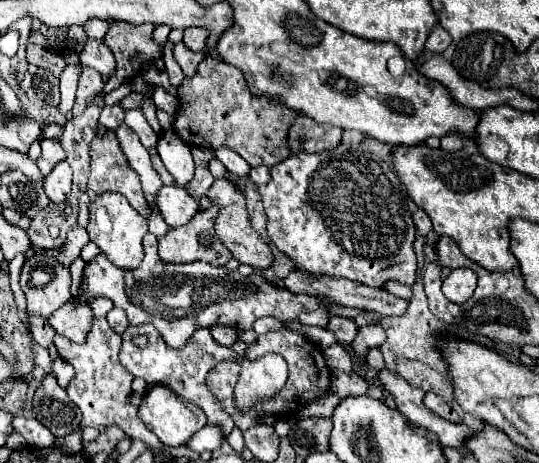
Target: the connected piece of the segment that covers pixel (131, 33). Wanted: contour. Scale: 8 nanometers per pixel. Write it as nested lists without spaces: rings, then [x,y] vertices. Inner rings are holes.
[[[111,22],[109,30],[103,38],[105,46],[113,52],[117,60],[117,72],[111,76],[103,94],[108,94],[121,86],[123,82],[133,80],[143,72],[143,68],[149,66],[149,62],[155,62],[163,56],[161,46],[153,40],[153,24],[139,24],[131,26],[127,22]]]

